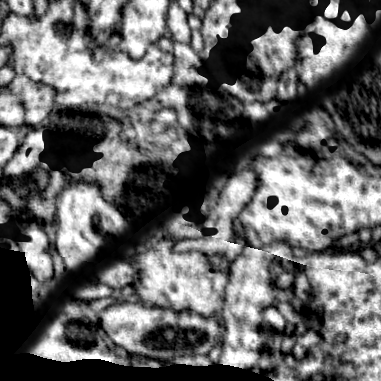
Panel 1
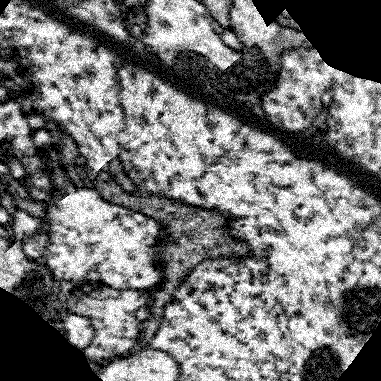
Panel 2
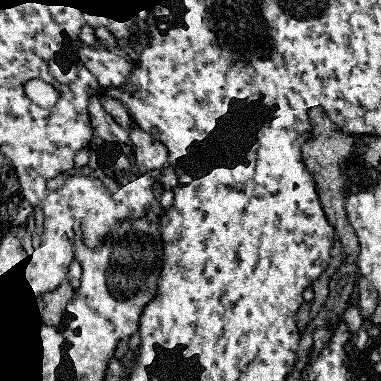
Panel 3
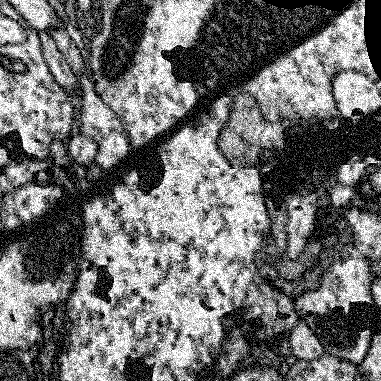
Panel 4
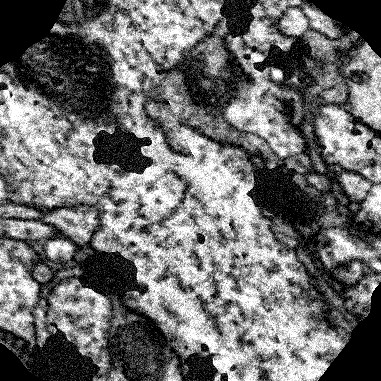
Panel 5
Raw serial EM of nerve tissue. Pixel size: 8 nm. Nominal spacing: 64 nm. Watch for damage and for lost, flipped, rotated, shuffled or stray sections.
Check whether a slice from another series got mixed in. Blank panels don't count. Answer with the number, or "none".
1

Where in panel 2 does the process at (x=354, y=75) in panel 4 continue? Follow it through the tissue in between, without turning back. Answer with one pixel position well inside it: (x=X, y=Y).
(x=146, y=371)

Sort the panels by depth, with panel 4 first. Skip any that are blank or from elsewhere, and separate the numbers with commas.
4, 5, 3, 2

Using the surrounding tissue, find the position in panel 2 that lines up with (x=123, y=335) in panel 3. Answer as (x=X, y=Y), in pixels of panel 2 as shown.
(x=148, y=28)

